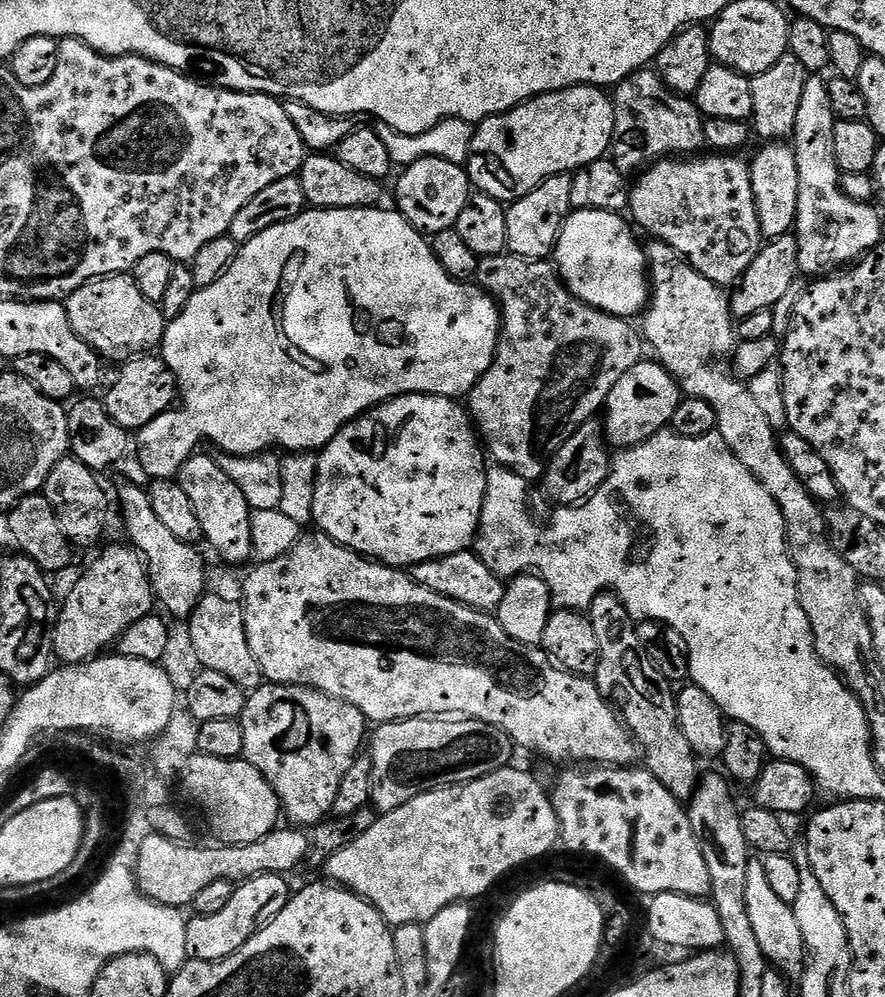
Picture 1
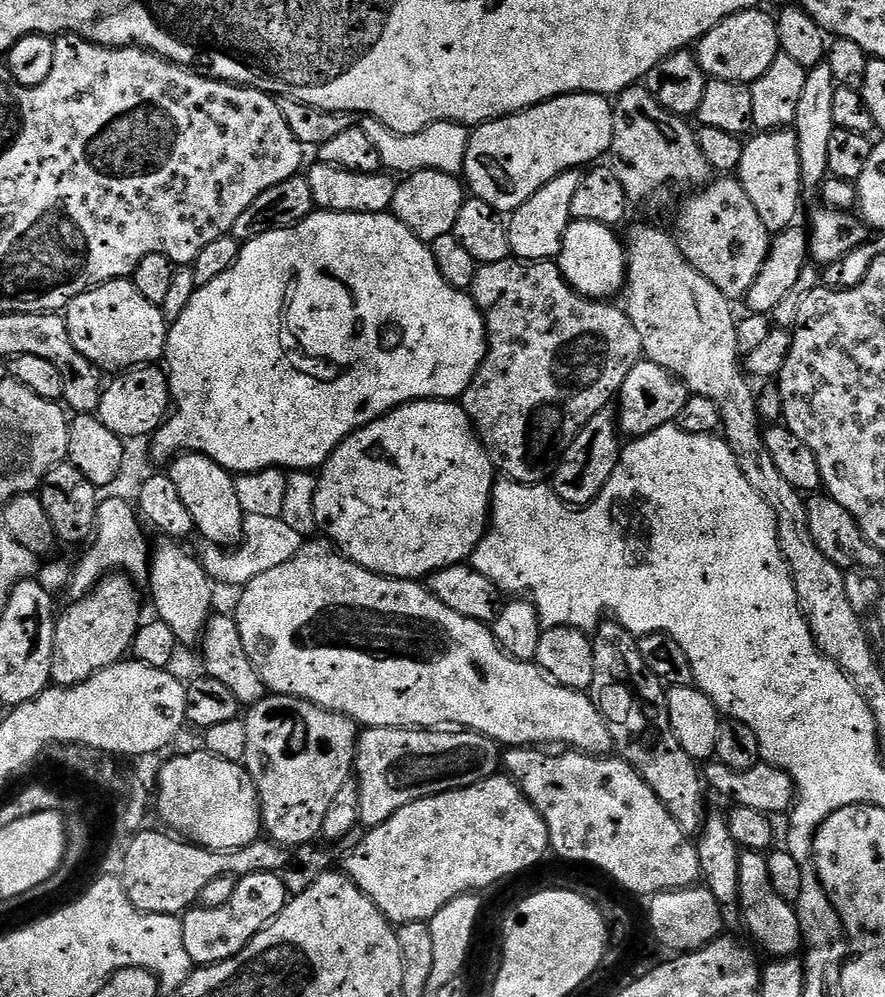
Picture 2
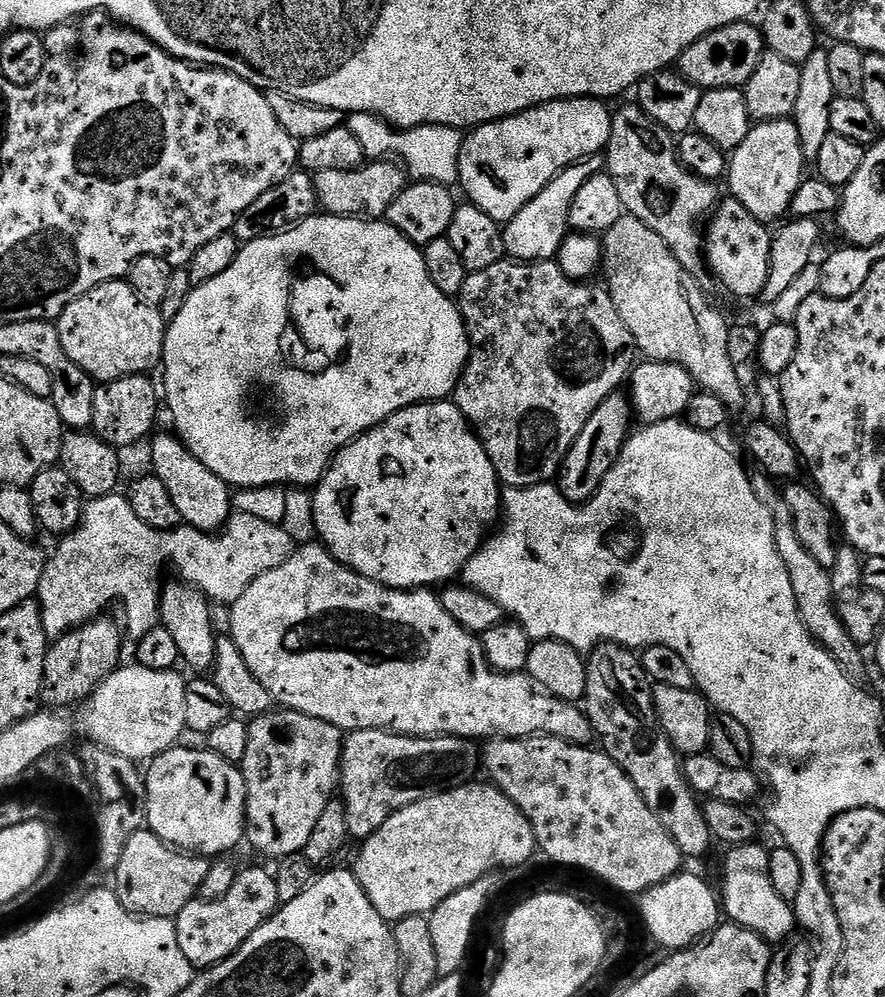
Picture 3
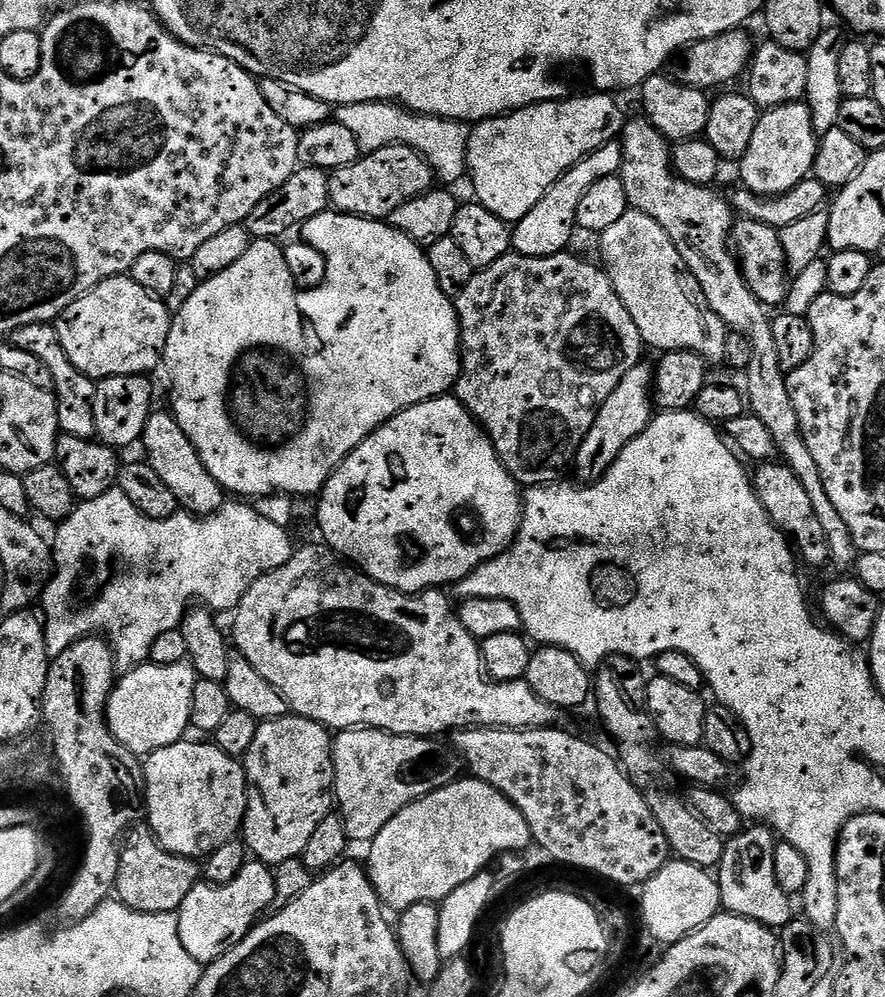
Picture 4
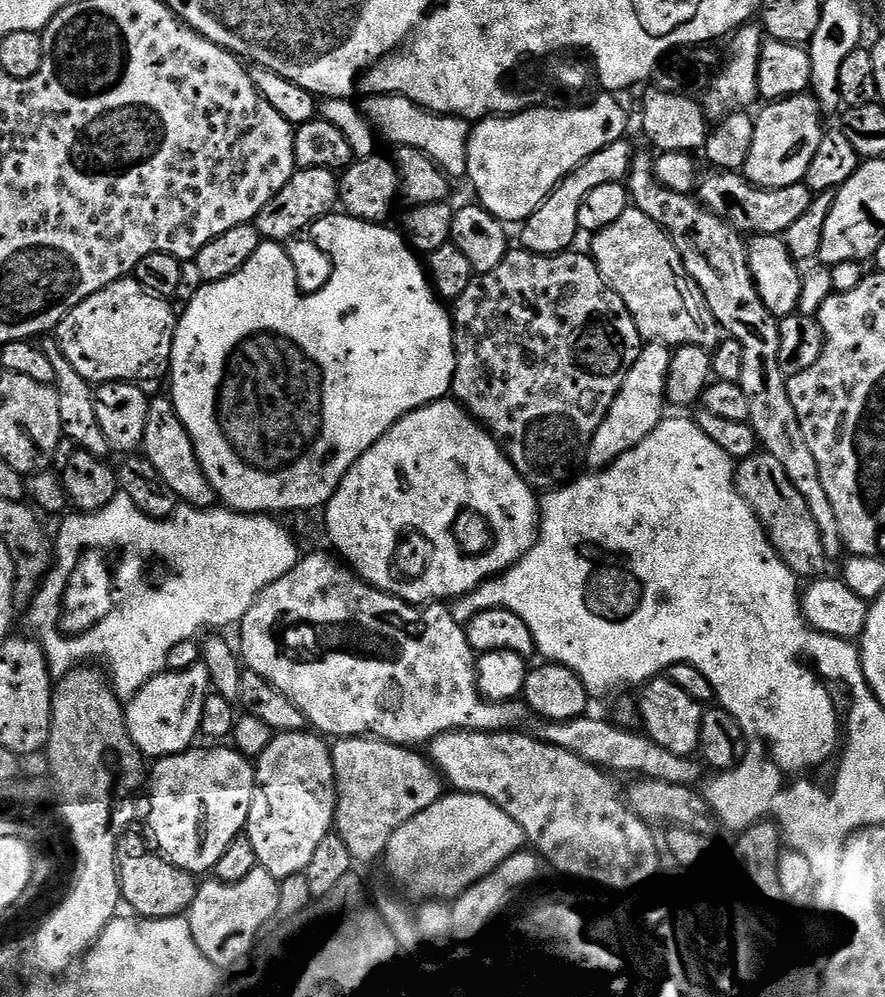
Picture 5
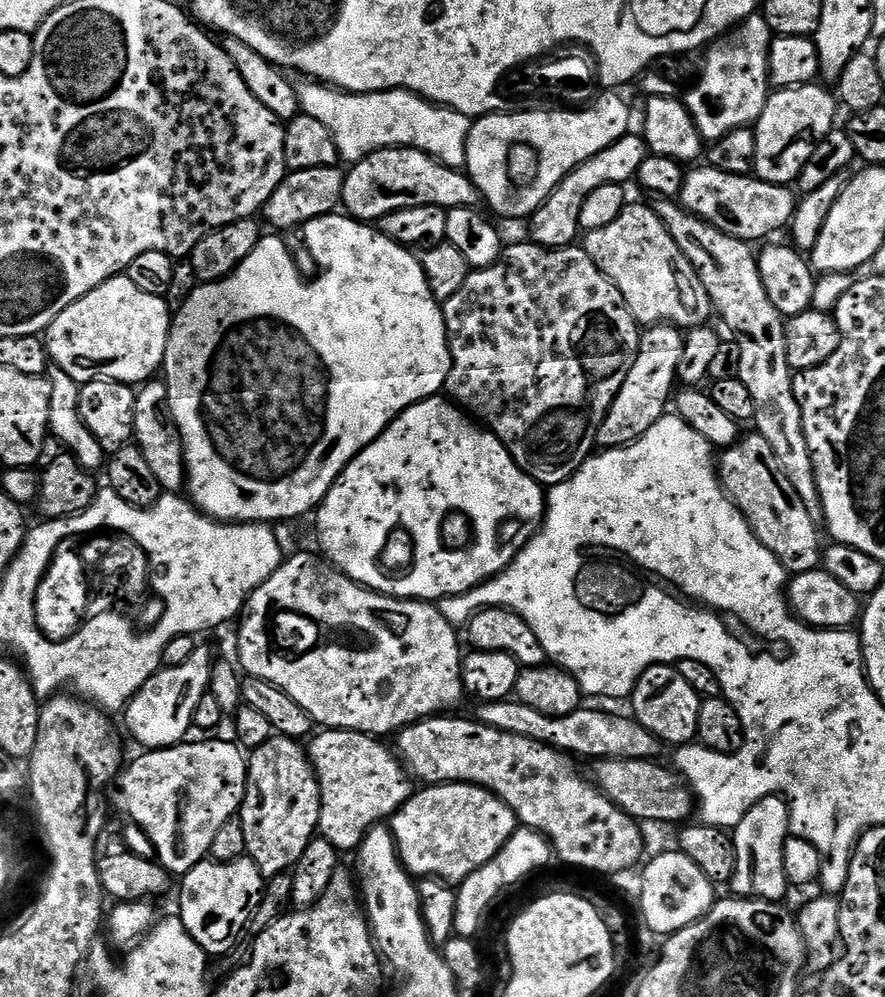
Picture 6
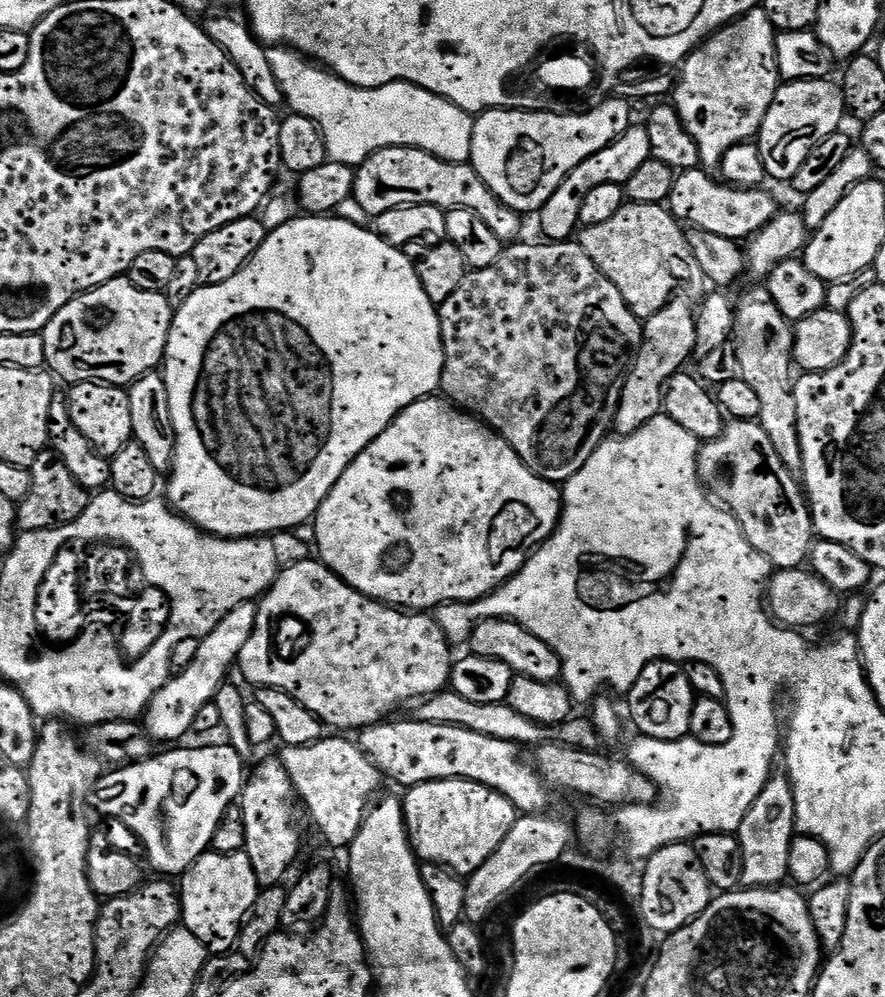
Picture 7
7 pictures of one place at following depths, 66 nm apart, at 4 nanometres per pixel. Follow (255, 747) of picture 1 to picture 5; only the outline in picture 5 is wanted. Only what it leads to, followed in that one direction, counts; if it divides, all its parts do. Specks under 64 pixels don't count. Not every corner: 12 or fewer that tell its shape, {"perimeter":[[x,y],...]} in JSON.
{"perimeter":[[276,732],[254,764],[257,865],[303,873],[336,819],[332,749]]}

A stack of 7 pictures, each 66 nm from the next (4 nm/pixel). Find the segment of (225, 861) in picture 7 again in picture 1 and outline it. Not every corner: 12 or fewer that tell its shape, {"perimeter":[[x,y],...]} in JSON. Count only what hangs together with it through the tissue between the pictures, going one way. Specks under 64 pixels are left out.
{"perimeter":[[284,876],[245,880],[193,915],[189,957],[225,960],[286,910]]}

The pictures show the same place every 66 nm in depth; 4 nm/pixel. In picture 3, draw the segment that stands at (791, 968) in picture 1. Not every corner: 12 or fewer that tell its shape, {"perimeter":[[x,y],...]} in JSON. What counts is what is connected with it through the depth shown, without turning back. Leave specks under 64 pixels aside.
{"perimeter":[[738,844],[724,856],[722,912],[769,942],[797,931],[774,888],[771,851]]}

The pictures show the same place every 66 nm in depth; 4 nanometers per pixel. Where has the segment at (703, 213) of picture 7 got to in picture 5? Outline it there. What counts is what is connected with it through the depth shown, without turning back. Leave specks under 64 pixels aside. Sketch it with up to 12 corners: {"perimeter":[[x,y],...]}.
{"perimeter":[[705,175],[698,199],[741,234],[779,236],[810,210],[807,183]]}

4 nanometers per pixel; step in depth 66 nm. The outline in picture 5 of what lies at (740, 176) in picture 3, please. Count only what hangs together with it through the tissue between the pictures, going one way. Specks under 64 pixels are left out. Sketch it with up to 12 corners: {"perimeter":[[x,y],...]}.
{"perimeter":[[778,100],[755,117],[743,175],[760,188],[807,177],[826,128],[820,101]]}

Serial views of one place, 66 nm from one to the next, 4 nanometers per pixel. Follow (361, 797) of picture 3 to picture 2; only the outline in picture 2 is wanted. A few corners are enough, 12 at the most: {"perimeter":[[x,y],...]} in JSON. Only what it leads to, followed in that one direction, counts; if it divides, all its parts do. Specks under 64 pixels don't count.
{"perimeter":[[364,728],[360,824],[488,780],[502,748],[467,730]]}

